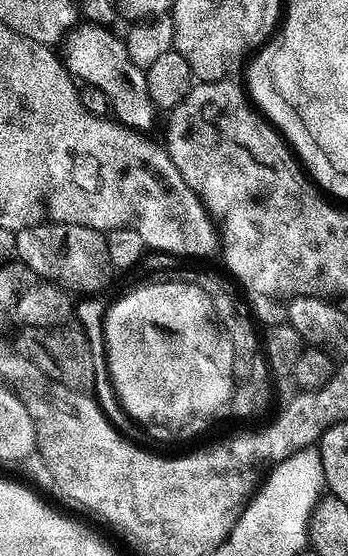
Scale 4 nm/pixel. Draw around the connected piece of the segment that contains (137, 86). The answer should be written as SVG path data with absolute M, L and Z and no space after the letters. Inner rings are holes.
M79 25L68 35L62 48L62 57L69 74L81 83L102 88L102 92L106 92L115 121L129 130L150 131L156 122L158 107L146 88L145 70L130 60L130 52L126 52L126 44L119 33L102 26Z

